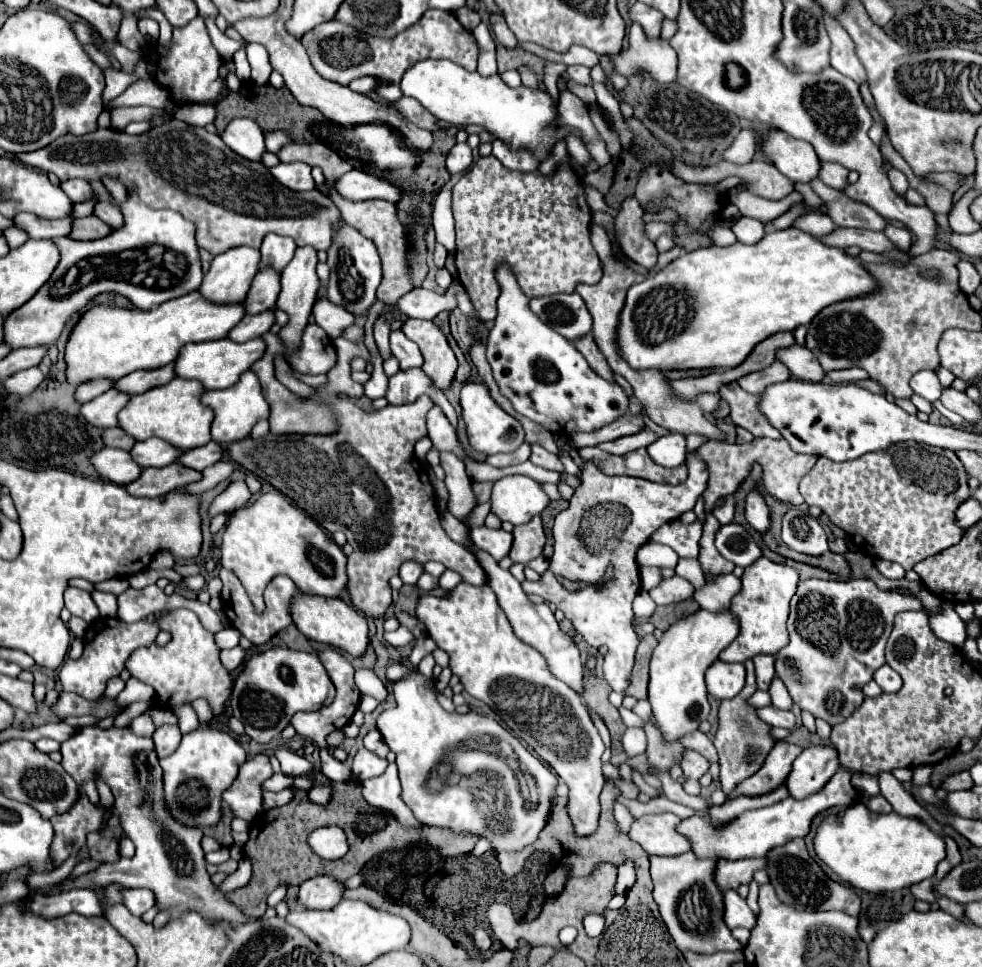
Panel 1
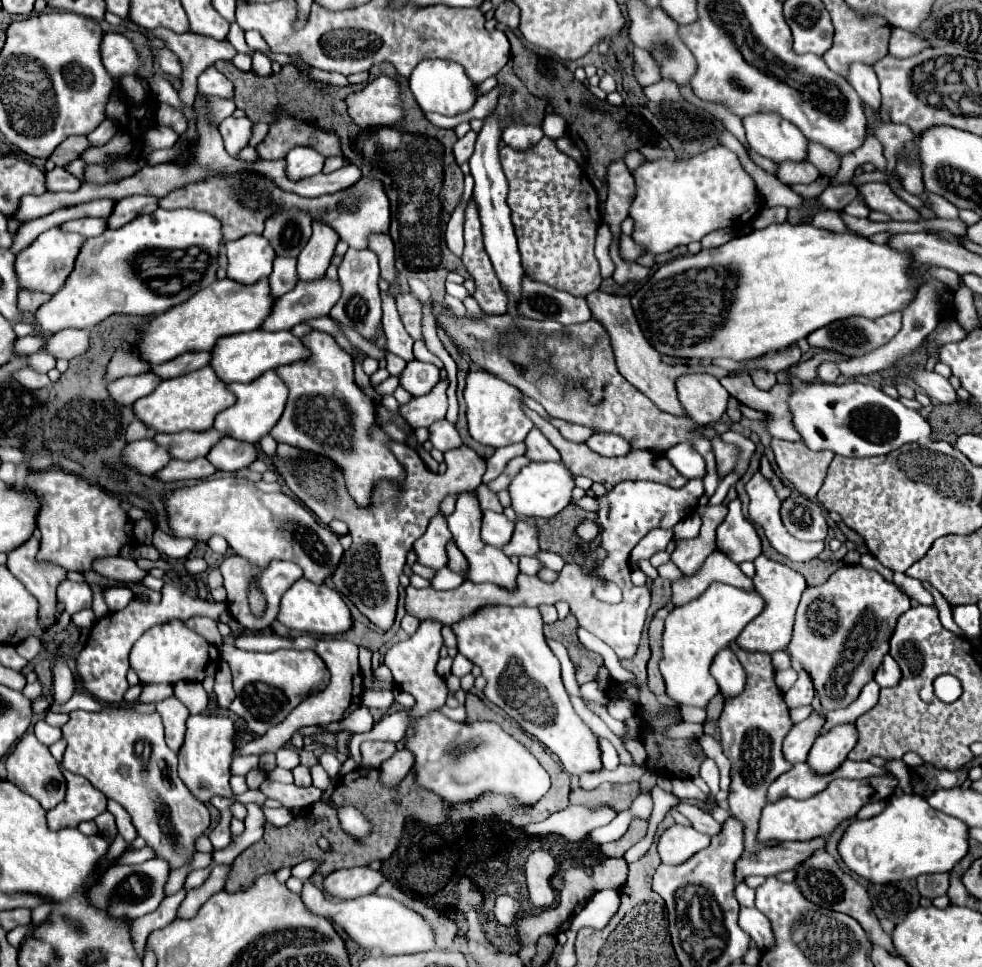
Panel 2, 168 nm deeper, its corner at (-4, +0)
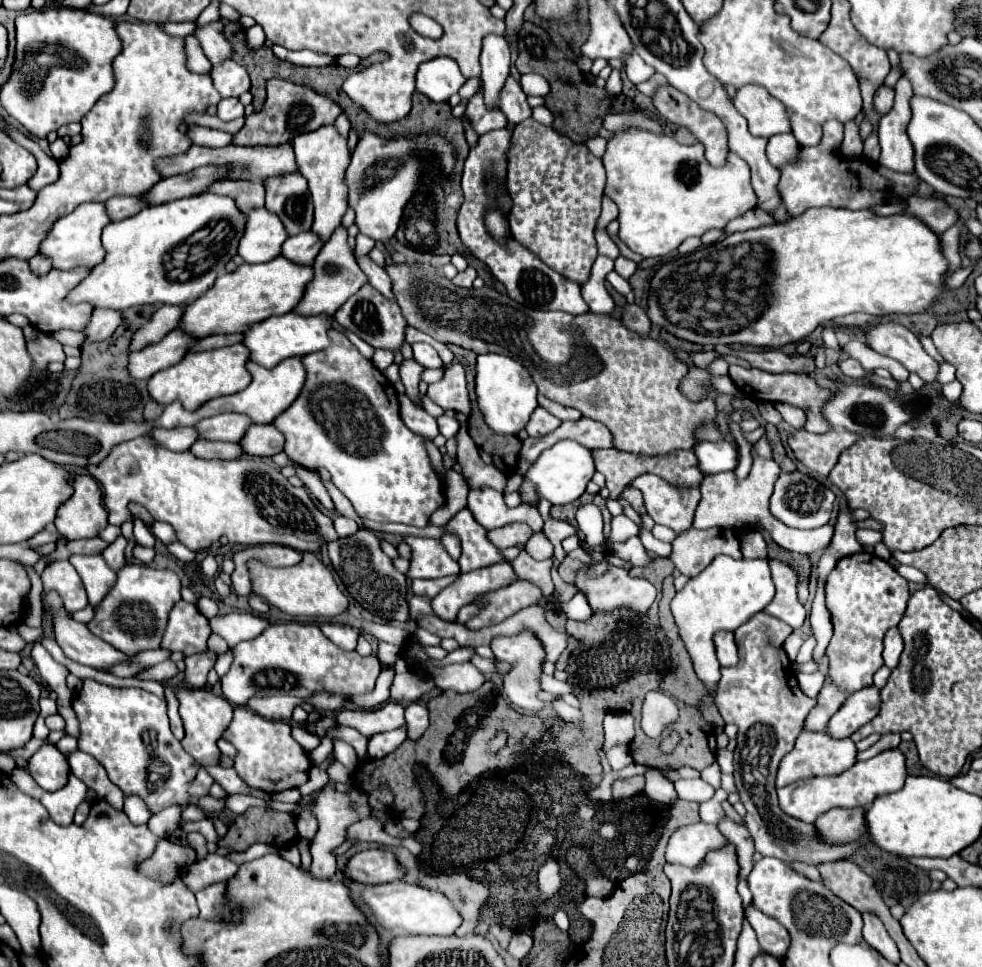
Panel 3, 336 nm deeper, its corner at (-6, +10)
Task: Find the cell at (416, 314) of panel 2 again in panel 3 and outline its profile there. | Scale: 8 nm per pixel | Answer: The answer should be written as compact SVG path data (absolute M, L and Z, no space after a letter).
M393 264L385 266L385 270L391 276L393 294L407 324L433 336L439 342L457 344L461 348L473 350L475 354L495 352L517 360L531 372L539 394L569 408L575 408L591 420L603 422L611 430L615 438L615 448L619 450L635 454L667 454L671 450L688 450L694 445L697 430L703 424L715 422L715 396L709 394L701 402L689 402L679 392L679 380L681 376L685 376L687 364L681 362L665 344L629 332L621 324L621 320L609 314L585 312L575 316L567 312L533 310L517 304L509 296L499 294L495 288L489 286L483 286L479 290L467 290L459 286L455 288L451 280L423 264Z

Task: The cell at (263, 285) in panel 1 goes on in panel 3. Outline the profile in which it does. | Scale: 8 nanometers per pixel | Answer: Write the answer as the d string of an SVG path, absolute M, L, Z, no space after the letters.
M305 232L299 236L291 236L283 242L281 256L295 264L311 266L315 260L315 254L321 250L321 240L313 232Z

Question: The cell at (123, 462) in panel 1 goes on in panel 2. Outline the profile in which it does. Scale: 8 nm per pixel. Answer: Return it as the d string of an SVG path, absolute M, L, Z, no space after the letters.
M135 440L123 450L123 462L143 474L155 474L165 468L171 458L163 446L153 440Z

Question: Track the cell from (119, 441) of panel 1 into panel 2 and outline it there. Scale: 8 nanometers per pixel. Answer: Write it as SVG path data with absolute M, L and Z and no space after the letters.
M133 420L127 428L127 440L133 442L133 440L141 440L141 438L153 438L157 432L149 426L143 426L141 420Z

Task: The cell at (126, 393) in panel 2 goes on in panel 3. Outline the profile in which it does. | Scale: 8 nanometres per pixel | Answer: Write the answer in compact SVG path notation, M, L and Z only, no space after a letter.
M175 328L159 344L147 346L143 352L131 352L127 370L135 380L149 380L153 374L181 362L191 344L195 344L195 338Z

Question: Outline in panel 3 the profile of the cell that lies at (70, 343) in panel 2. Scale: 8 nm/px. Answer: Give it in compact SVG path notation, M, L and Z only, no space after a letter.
M93 310L93 316L91 320L87 322L85 326L85 340L87 342L99 342L99 340L107 340L115 328L119 326L121 322L121 314L115 312L115 310Z

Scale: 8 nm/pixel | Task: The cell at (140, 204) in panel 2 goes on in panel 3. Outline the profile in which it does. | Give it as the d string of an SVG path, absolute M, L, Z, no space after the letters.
M211 166L211 168L201 168L199 172L191 172L191 176L171 176L171 178L159 180L153 188L143 192L141 198L147 200L149 206L155 206L155 204L177 200L177 198L201 194L209 184L225 178L223 172L225 172L223 168Z

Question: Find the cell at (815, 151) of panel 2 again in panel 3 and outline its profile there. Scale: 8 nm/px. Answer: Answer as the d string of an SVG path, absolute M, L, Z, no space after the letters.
M791 114L791 128L801 146L817 146L821 142L821 136L823 136L821 126L801 118L799 114Z

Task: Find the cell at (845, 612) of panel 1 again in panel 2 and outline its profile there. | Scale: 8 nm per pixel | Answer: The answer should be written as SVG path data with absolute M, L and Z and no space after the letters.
M859 564L843 566L835 574L831 574L825 584L807 588L803 592L793 626L793 640L787 650L791 658L799 660L799 664L811 674L813 686L821 696L821 706L825 708L825 712L849 706L859 696L861 688L873 680L875 670L881 666L883 656L889 652L889 638L895 630L897 618L909 608L911 604L905 592L901 592L895 584L883 580L879 572L867 570Z

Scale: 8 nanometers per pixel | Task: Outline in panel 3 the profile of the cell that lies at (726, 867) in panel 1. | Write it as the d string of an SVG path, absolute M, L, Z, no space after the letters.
M833 808L825 814L821 814L815 820L817 838L823 844L833 844L833 846L853 842L855 838L865 834L863 812L865 812L865 808L851 808L851 810Z

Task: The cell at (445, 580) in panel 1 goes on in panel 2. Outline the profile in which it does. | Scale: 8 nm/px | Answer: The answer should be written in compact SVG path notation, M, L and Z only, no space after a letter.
M449 568L437 570L435 576L431 578L431 586L435 590L453 590L453 588L457 588L461 584L463 584L463 576L453 572L453 570L449 570Z

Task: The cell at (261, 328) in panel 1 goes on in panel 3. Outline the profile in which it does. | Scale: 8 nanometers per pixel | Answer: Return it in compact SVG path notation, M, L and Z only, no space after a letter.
M341 226L335 230L327 246L321 248L321 252L315 256L313 262L313 280L307 284L303 298L299 304L293 308L295 314L301 316L317 316L317 314L327 314L333 316L335 310L349 298L353 296L363 284L367 282L367 276L359 268L359 264L353 258L353 250L347 246L347 230Z

